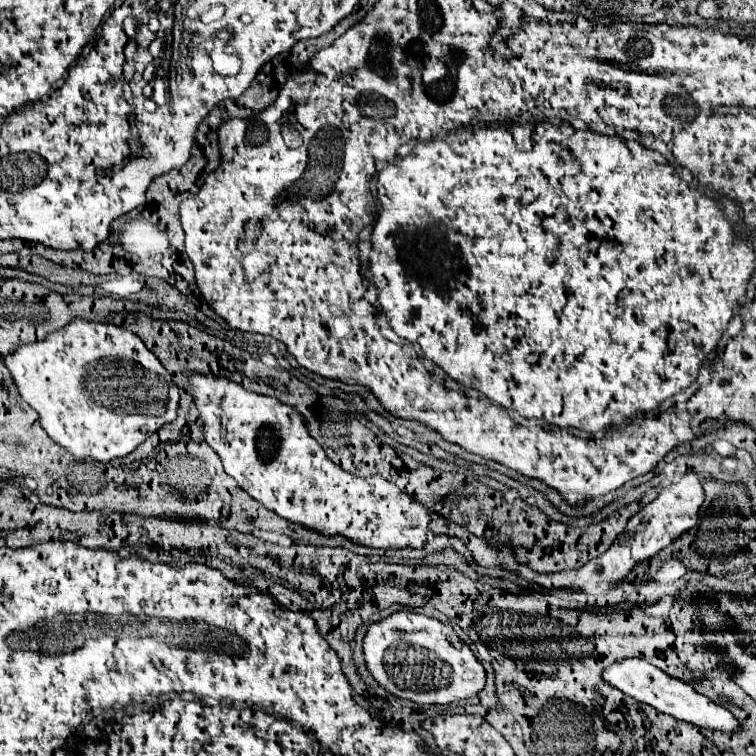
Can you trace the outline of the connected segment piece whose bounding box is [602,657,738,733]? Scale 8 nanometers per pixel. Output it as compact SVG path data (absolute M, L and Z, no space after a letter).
M620 659L620 661L614 661L612 665L608 665L604 671L602 671L602 679L606 683L610 683L612 687L620 689L622 693L634 697L636 701L642 701L642 703L648 703L652 705L654 709L666 713L666 715L672 715L676 719L682 719L682 721L688 721L688 723L694 723L698 727L708 727L708 729L720 729L720 731L736 731L738 729L738 721L734 719L734 715L730 711L726 711L724 707L712 703L708 697L700 695L698 691L692 689L690 683L682 681L682 679L676 679L676 677L670 677L668 673L664 673L662 669L658 669L656 665L644 661L644 659Z

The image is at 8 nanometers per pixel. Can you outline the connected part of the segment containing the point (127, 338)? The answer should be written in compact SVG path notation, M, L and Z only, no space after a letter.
M72 319L66 327L48 333L42 341L20 345L4 357L20 397L38 411L44 431L76 459L108 463L132 453L150 433L176 419L178 387L162 363L146 349L142 339L124 327L102 321Z

